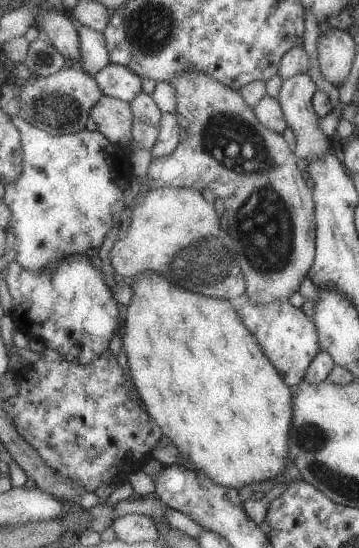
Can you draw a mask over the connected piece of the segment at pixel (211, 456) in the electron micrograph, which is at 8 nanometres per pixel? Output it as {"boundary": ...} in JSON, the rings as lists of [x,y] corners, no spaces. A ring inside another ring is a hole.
{"boundary":[[[155,272],[139,274],[129,282],[134,294],[129,307],[123,311],[123,329],[120,333],[123,341],[122,351],[127,355],[132,382],[139,396],[141,396],[141,400],[143,400],[142,406],[153,422],[161,428],[162,435],[169,438],[184,458],[193,463],[199,474],[208,477],[213,483],[224,488],[239,490],[249,484],[260,484],[270,480],[282,482],[290,454],[288,452],[290,446],[289,434],[292,430],[295,390],[290,388],[276,372],[273,364],[267,359],[261,346],[257,343],[255,336],[249,330],[246,330],[231,302],[190,292],[176,286],[173,282],[167,281]]]}

